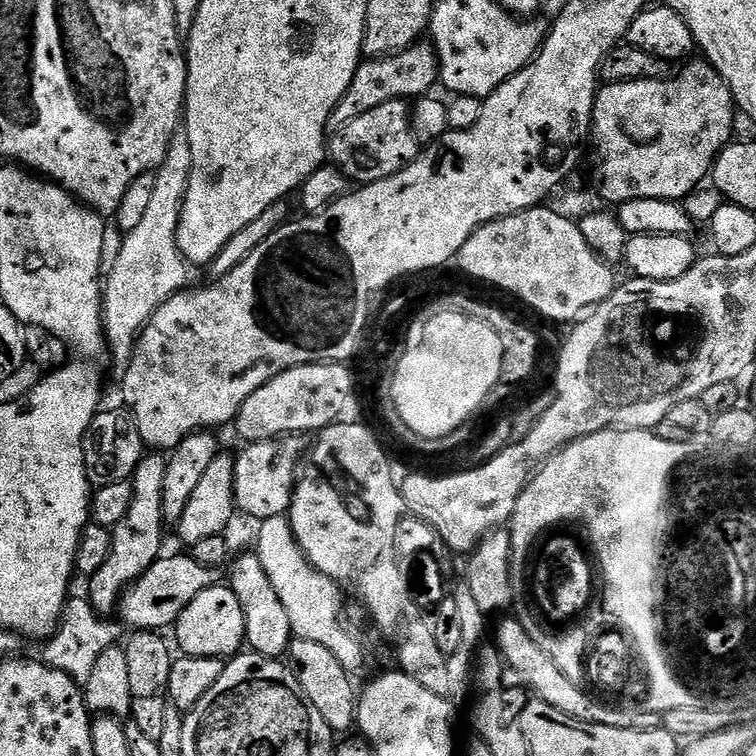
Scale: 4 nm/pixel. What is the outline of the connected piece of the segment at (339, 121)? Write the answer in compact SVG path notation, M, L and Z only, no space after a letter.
M428 42L412 44L397 56L365 59L354 74L346 94L338 102L334 114L328 120L329 129L335 130L346 126L354 118L362 118L362 114L375 110L386 102L395 100L415 101L427 97L432 87L437 87L440 79L440 60L436 57L435 47Z

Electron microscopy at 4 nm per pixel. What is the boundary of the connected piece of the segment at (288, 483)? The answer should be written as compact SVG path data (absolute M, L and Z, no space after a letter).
M299 435L281 436L279 440L257 440L244 446L235 457L234 494L241 513L253 516L256 522L287 513L292 506L292 494L298 483L296 459L300 456Z

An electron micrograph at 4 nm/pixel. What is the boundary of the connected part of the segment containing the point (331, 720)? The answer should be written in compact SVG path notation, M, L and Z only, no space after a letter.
M299 638L293 639L292 645L288 647L286 660L293 674L300 679L306 698L310 698L310 702L314 702L315 708L318 709L318 714L322 714L322 722L326 722L326 726L331 728L333 733L351 733L348 731L351 728L353 731L356 724L358 688L352 685L353 677L342 666L342 662L338 662L338 658L334 658L334 654L326 650L326 646L318 646L316 640Z

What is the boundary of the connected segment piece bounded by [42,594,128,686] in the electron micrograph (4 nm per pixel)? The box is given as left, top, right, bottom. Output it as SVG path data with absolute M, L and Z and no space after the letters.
M71 595L67 603L64 604L64 612L55 635L45 643L44 656L42 655L43 663L69 674L74 678L76 684L84 685L90 678L91 671L94 670L94 665L98 662L102 651L115 647L128 634L121 621L106 622L104 620L107 619L100 617L99 613L93 610L92 604L89 603L85 595Z

